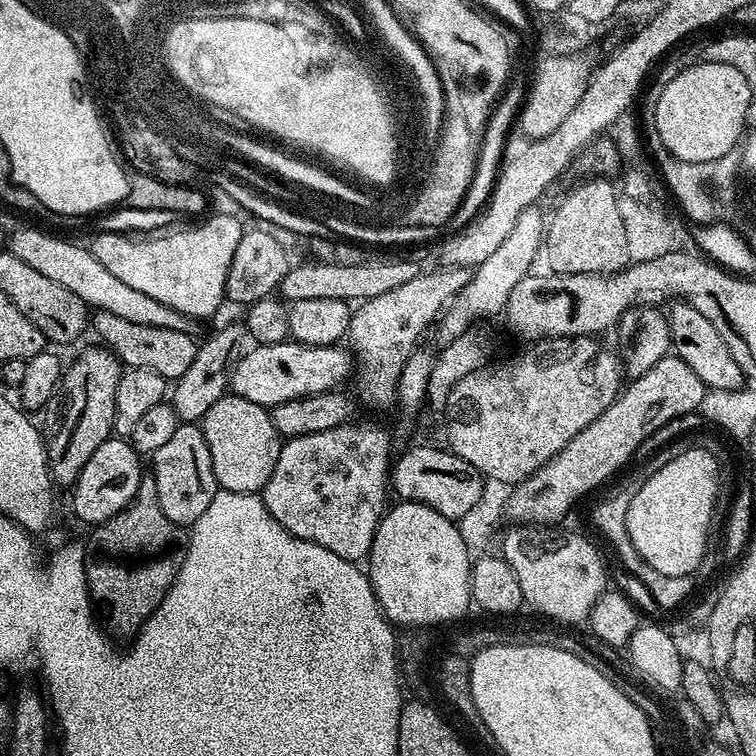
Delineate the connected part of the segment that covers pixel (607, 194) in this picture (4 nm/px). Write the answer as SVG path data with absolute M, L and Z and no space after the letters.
M588 178L576 185L549 217L544 235L547 269L566 273L611 275L630 262L624 220L619 208L619 195L606 178Z

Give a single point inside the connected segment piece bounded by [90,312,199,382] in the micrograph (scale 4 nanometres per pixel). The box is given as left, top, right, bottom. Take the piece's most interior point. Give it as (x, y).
(168, 352)

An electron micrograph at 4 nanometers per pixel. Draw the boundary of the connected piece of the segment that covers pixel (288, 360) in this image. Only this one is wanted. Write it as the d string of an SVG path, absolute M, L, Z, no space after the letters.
M285 342L282 344L256 344L235 361L230 373L230 392L263 408L271 410L275 404L330 392L341 387L344 379L354 372L354 357L340 344L310 346Z

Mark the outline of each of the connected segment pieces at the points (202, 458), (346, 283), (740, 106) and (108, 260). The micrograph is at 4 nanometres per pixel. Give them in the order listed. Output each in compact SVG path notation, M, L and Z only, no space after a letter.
M177 423L174 435L156 452L151 453L152 472L150 478L158 490L158 502L162 506L162 514L170 518L170 522L181 526L190 526L206 511L206 506L214 502L214 494L218 490L214 478L214 462L210 462L210 446L206 446L203 427L199 423Z
M309 260L306 264L293 265L283 278L278 292L287 301L307 298L338 298L349 302L362 302L370 297L392 290L396 286L416 278L422 271L422 266L414 260L402 260L400 262L386 262L375 264L369 262L360 266L334 265L330 263Z
M695 62L682 70L662 92L658 100L656 112L656 128L663 146L682 162L704 163L720 159L733 151L744 132L744 123L749 123L748 111L754 95L750 82L742 70L734 70L734 66L726 66L718 62Z
M212 214L209 220L200 223L200 232L184 232L184 236L156 240L156 244L132 244L132 240L103 236L97 231L90 247L94 258L98 258L110 274L126 282L126 286L196 321L214 315L220 303L225 303L226 274L230 270L230 258L234 258L234 249L238 246L242 231L240 222L235 216Z

